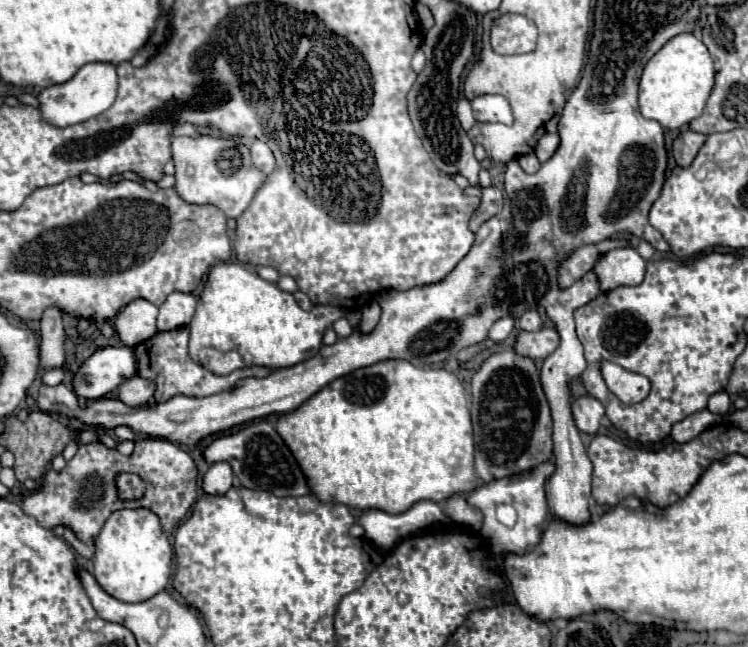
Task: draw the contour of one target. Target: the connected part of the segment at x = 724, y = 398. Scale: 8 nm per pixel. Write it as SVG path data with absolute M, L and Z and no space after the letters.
M719 392L719 394L713 394L709 398L709 404L707 404L707 410L713 412L713 414L719 414L719 416L729 416L729 410L731 410L731 400L729 400L729 394L727 392Z

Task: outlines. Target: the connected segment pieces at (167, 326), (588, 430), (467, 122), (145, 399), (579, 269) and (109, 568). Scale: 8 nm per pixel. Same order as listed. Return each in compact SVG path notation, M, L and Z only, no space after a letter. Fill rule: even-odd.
M175 292L169 294L167 300L159 306L159 316L157 316L157 330L173 330L179 326L187 326L195 314L197 298L193 294L183 294Z
M583 396L583 398L577 398L573 402L573 418L575 418L575 424L581 432L585 434L595 434L601 426L601 418L605 414L605 408L603 404L593 398L593 396Z
M459 100L457 116L459 116L459 122L461 122L461 126L463 126L465 132L469 132L469 130L475 126L475 118L473 118L473 112L471 112L471 104L469 104L469 100Z
M135 376L135 378L131 378L131 382L123 382L119 386L119 398L131 408L149 404L153 394L155 394L155 382L145 380L141 376Z
M603 240L595 246L583 246L579 250L575 250L561 266L559 266L559 284L563 288L571 286L577 278L581 278L587 270L591 270L597 260L611 248L615 246L629 246L627 242L621 242L621 240Z
M119 510L107 518L95 540L93 576L109 596L121 602L143 602L167 586L171 556L171 544L151 510Z

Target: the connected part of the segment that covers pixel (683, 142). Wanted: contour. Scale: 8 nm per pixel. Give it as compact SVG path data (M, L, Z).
M683 130L673 142L673 156L675 156L677 164L689 166L695 160L701 146L705 144L705 140L707 140L705 134L699 134L699 132L693 132L693 130Z

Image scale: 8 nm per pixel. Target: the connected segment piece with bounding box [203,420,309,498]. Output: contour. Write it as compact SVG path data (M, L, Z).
M261 420L257 424L249 424L247 428L235 432L235 434L215 438L205 448L203 458L207 464L229 462L233 468L233 474L239 478L239 484L249 490L265 490L279 498L309 494L309 486L307 486L307 480L305 480L299 464L297 464L297 474L295 474L295 458L293 458L291 450L285 446L285 442L275 432L275 428L269 426L265 420Z

